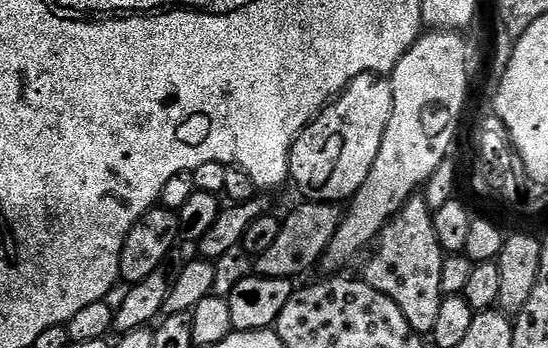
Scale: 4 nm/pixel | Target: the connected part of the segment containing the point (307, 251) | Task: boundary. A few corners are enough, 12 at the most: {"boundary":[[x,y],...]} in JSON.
{"boundary":[[302,201],[253,260],[263,279],[294,281],[325,256],[343,208]]}

